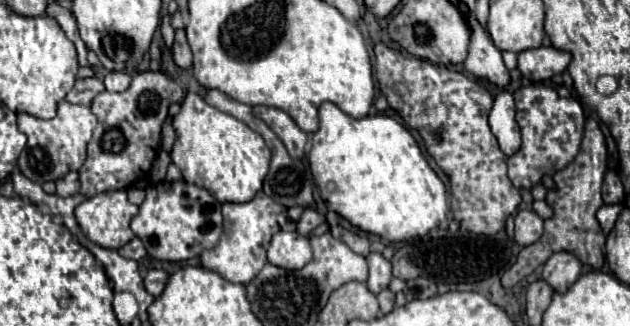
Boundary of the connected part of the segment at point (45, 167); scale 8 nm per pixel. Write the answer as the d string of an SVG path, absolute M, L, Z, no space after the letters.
M68 101L58 103L58 115L54 119L38 119L28 113L18 113L18 129L28 137L28 145L20 153L20 171L42 185L46 181L56 181L70 171L78 171L86 159L86 145L92 137L98 119L86 105L72 105Z

